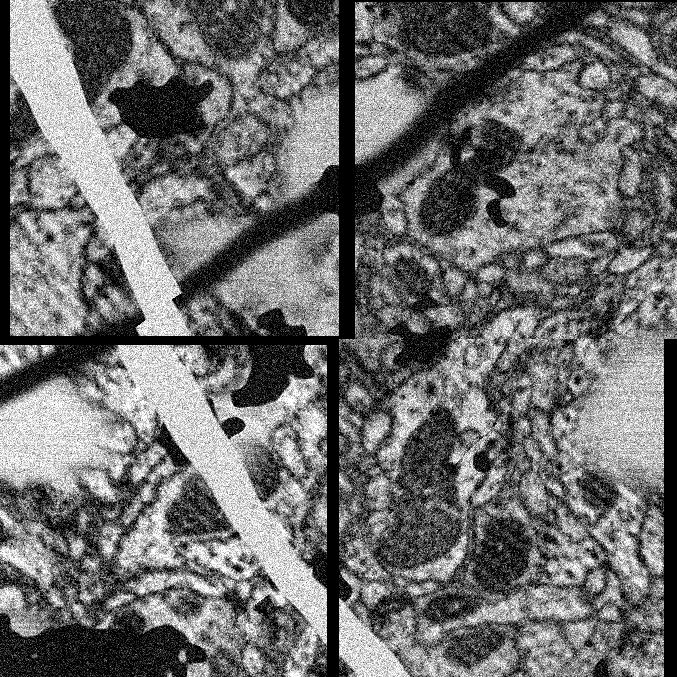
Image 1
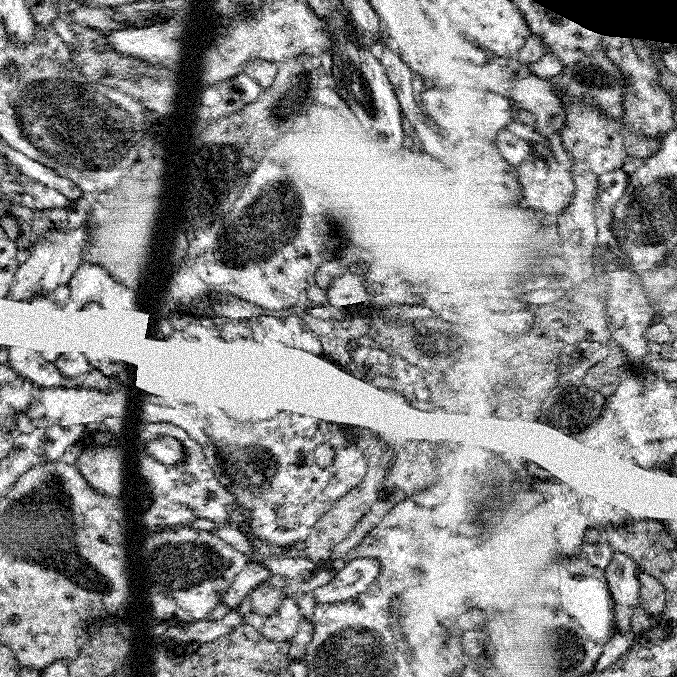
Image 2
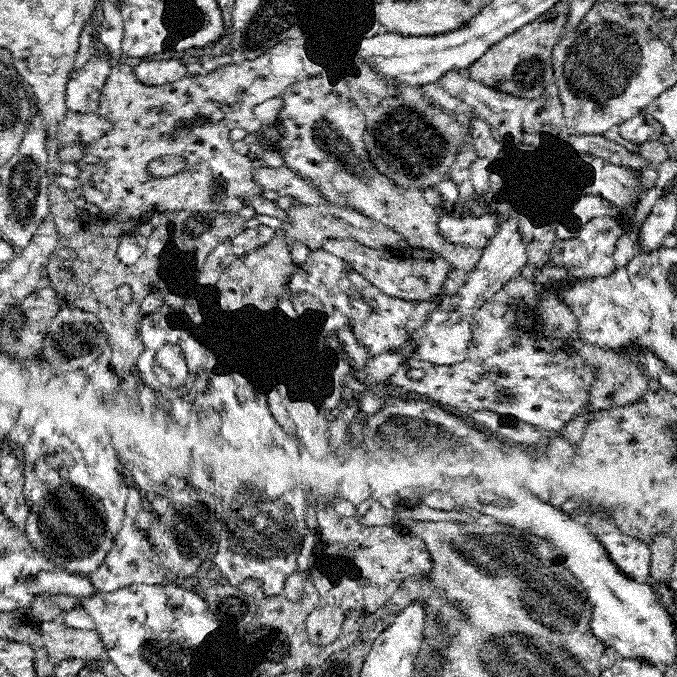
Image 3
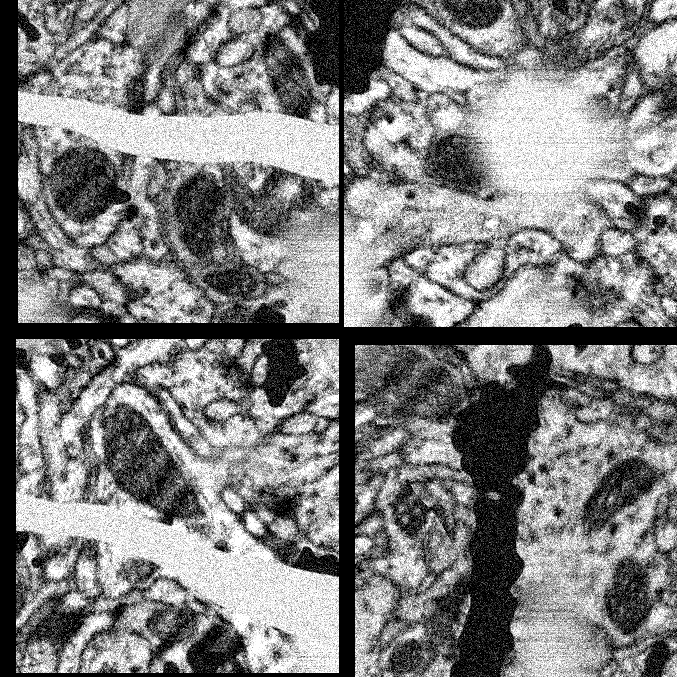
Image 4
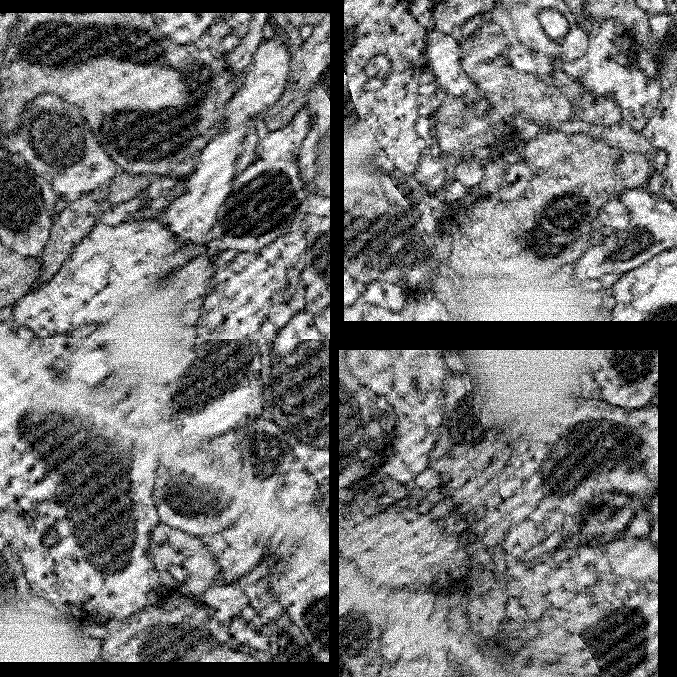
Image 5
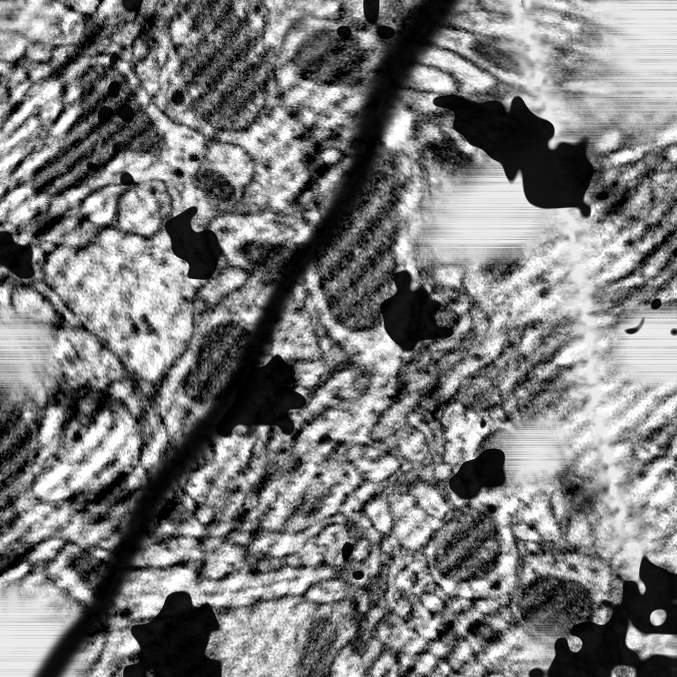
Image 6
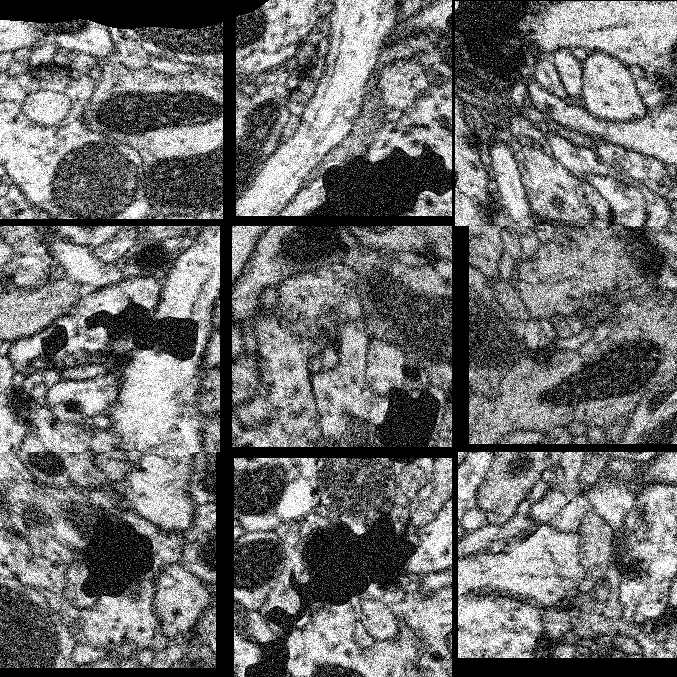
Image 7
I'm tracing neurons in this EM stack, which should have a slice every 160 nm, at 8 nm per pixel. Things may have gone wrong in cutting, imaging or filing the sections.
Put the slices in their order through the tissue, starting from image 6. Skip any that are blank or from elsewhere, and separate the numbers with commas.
6, 1, 4, 3, 2, 7, 5

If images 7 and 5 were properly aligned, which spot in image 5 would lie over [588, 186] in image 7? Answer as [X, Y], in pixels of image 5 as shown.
[513, 8]

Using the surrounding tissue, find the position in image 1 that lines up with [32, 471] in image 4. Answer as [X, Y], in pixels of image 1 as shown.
[371, 505]

